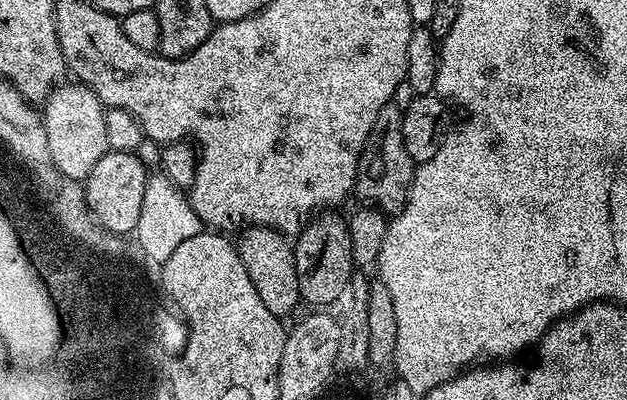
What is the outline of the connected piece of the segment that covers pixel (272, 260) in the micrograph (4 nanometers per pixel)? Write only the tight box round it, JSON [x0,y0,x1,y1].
[234,226,301,316]

